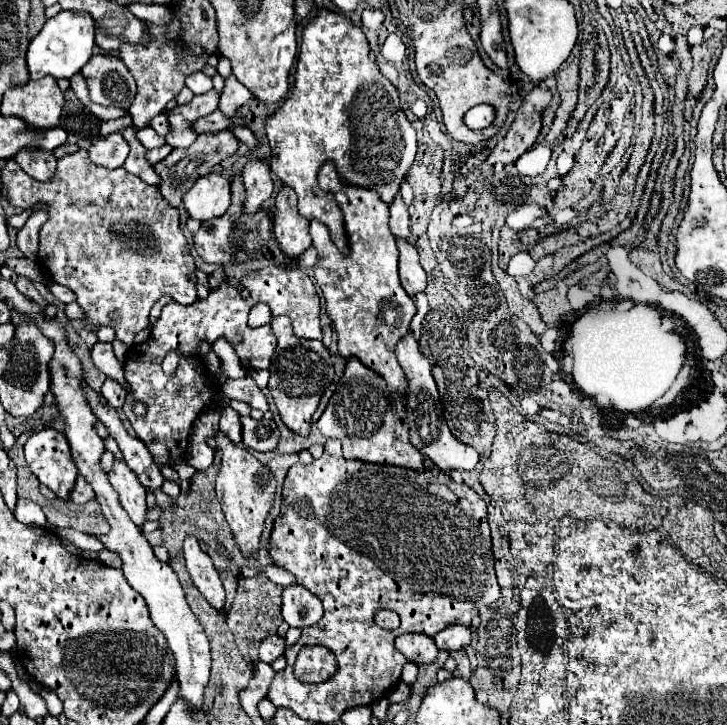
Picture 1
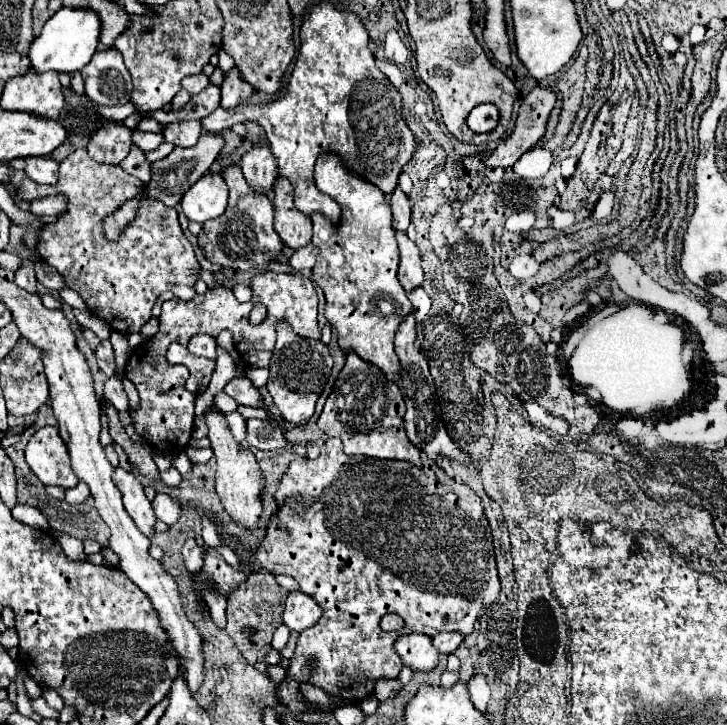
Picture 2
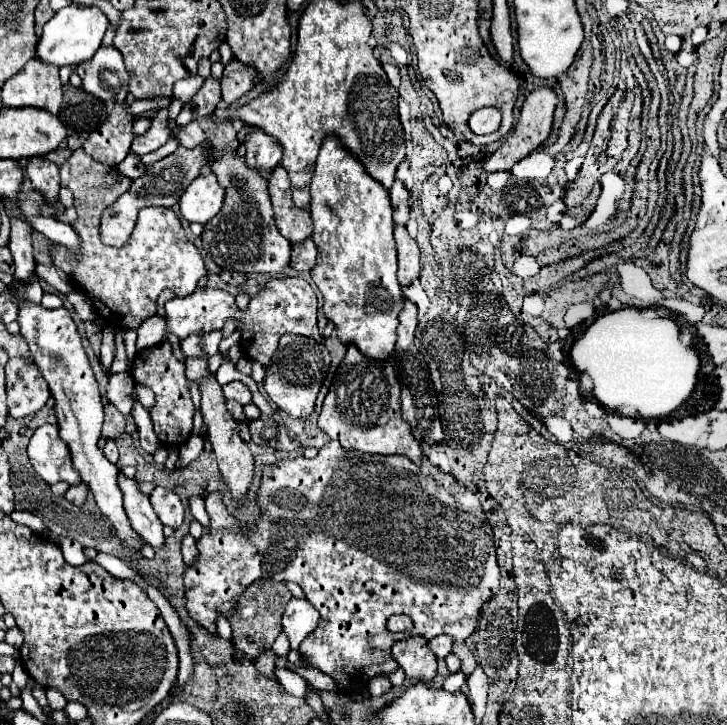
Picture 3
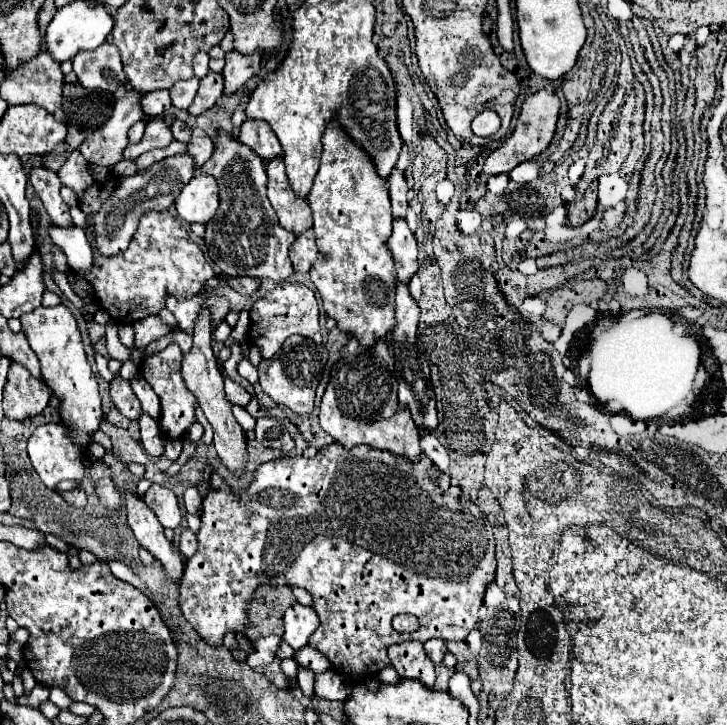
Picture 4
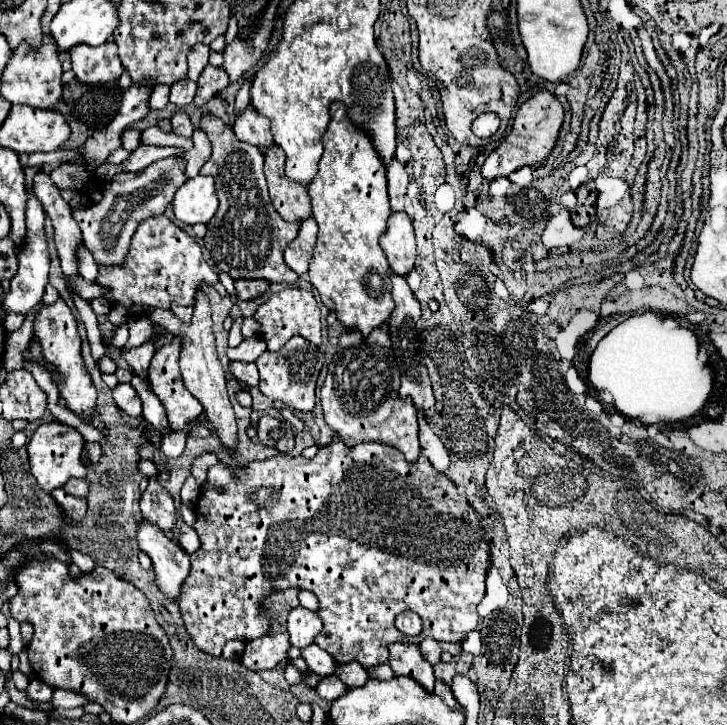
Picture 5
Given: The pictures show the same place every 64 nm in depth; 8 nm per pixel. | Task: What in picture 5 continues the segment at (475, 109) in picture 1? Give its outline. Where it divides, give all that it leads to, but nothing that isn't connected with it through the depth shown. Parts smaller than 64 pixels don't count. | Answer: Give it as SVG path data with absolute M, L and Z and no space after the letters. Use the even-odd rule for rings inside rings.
M484 112L482 116L478 116L474 122L472 122L472 132L478 136L478 138L490 138L500 126L500 120L498 116L494 116L494 112Z

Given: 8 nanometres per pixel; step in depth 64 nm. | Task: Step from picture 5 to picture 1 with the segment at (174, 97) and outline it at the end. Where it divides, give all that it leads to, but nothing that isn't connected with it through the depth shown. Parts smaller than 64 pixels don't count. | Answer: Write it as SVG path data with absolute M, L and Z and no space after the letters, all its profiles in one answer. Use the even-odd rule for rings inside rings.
M196 72L196 74L190 74L190 76L186 78L186 86L188 86L194 94L202 94L202 92L212 90L212 78L208 78L208 76L202 74L202 72Z

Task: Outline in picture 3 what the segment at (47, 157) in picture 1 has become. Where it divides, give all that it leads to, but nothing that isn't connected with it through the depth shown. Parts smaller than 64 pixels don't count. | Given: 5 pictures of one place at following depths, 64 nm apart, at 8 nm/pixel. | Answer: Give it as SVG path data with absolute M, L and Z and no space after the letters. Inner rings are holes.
M30 158L26 176L30 178L32 186L42 192L44 200L56 200L60 190L60 176L58 166L54 162L48 162L46 158Z

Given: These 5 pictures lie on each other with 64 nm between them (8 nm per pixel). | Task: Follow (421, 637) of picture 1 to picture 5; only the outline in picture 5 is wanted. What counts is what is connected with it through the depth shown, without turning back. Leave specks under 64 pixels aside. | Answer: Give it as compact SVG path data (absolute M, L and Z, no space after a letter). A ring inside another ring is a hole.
M390 644L390 668L396 676L408 676L434 692L432 664L422 656L418 644Z

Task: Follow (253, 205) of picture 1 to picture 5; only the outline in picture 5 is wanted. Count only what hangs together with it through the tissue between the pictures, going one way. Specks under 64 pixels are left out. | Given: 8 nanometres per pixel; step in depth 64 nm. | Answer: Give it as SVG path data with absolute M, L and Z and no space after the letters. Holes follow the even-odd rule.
M246 108L246 112L234 122L234 134L238 140L244 140L248 144L258 146L262 152L274 146L274 138L270 132L270 120L264 116L258 116L254 108Z

